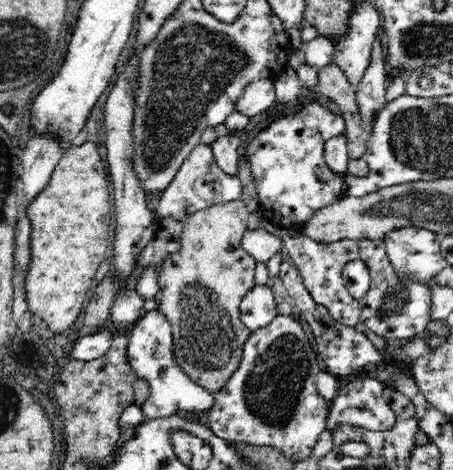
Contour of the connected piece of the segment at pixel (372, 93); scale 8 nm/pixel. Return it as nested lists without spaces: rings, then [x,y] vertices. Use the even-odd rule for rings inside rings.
[[[375,36],[368,68],[354,88],[361,118],[371,127],[376,113],[387,103],[385,90],[388,81],[389,70],[385,63],[385,49],[381,37]]]

